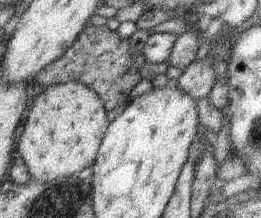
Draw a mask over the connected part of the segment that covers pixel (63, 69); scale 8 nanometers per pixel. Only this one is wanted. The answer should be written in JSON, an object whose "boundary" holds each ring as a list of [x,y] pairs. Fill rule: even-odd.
{"boundary":[[[90,25],[77,36],[75,43],[65,51],[65,55],[51,63],[45,71],[41,71],[32,84],[44,88],[73,81],[83,83],[99,95],[108,112],[126,107],[130,101],[131,89],[142,80],[139,71],[135,67],[134,55],[131,55],[129,50],[129,40],[121,39],[117,32],[109,30],[107,25]]]}

